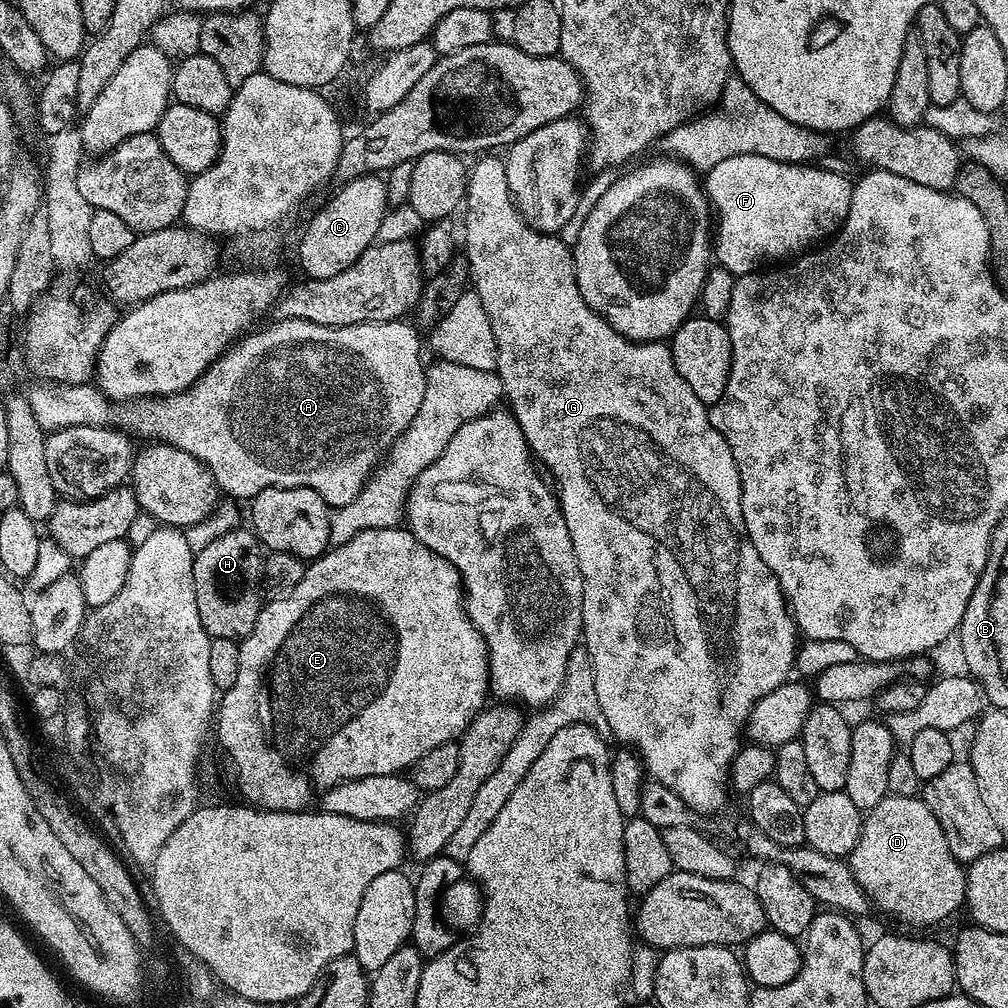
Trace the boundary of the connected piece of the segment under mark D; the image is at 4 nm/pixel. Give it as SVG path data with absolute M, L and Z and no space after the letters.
M891 794L884 796L882 802L878 802L878 806L867 809L866 815L863 817L860 825L860 837L856 844L851 845L852 853L846 856L846 863L852 869L852 874L858 882L858 886L868 896L871 903L876 908L880 907L882 911L889 912L896 920L901 920L904 924L940 924L947 916L952 916L956 911L965 907L964 891L966 890L965 869L960 861L954 858L954 854L950 854L950 846L946 846L946 834L942 830L942 826L938 822L938 818L934 818L934 814L926 806L926 802L919 795L914 796L893 796Z

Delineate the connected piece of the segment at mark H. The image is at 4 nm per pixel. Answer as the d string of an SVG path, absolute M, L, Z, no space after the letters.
M233 530L222 534L210 546L195 553L192 562L194 574L194 594L198 602L198 618L202 618L202 626L208 631L209 637L230 638L237 642L249 636L254 630L254 622L262 607L262 545L251 530Z

